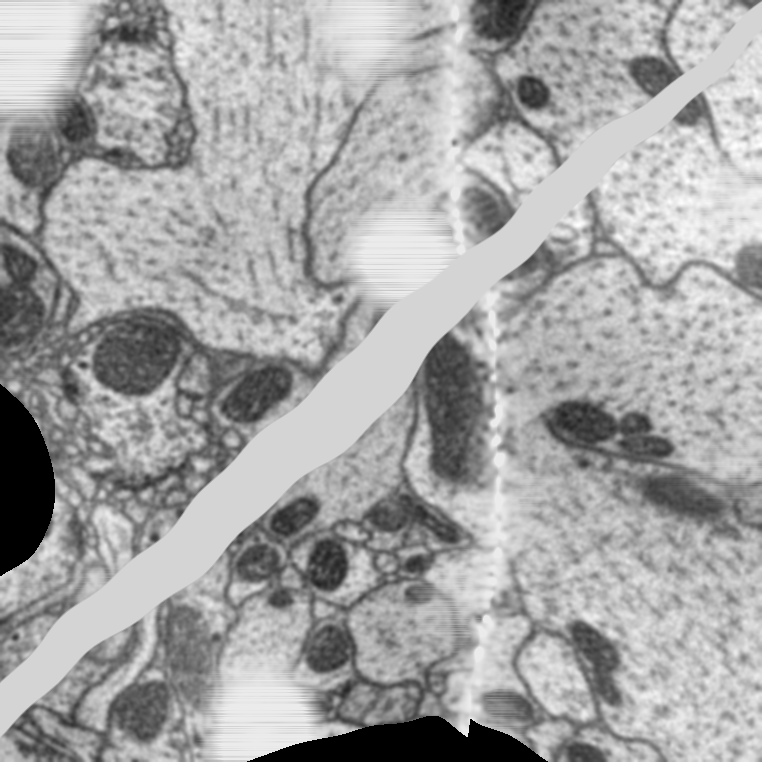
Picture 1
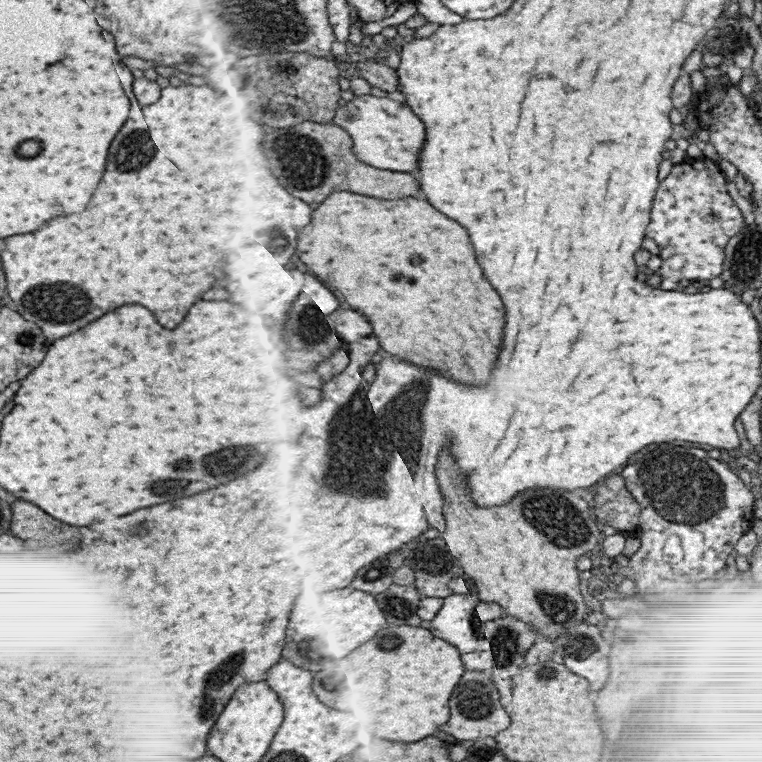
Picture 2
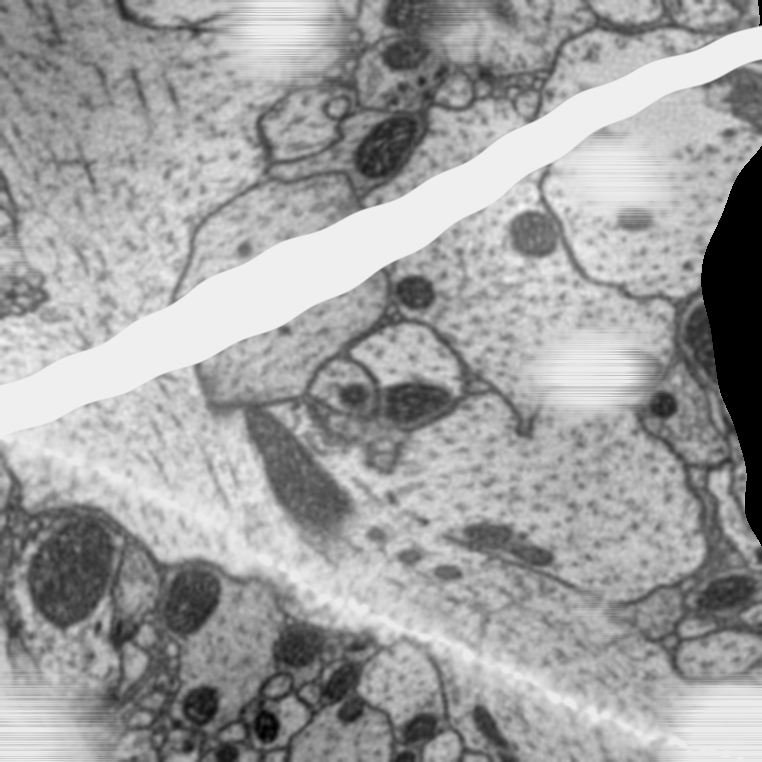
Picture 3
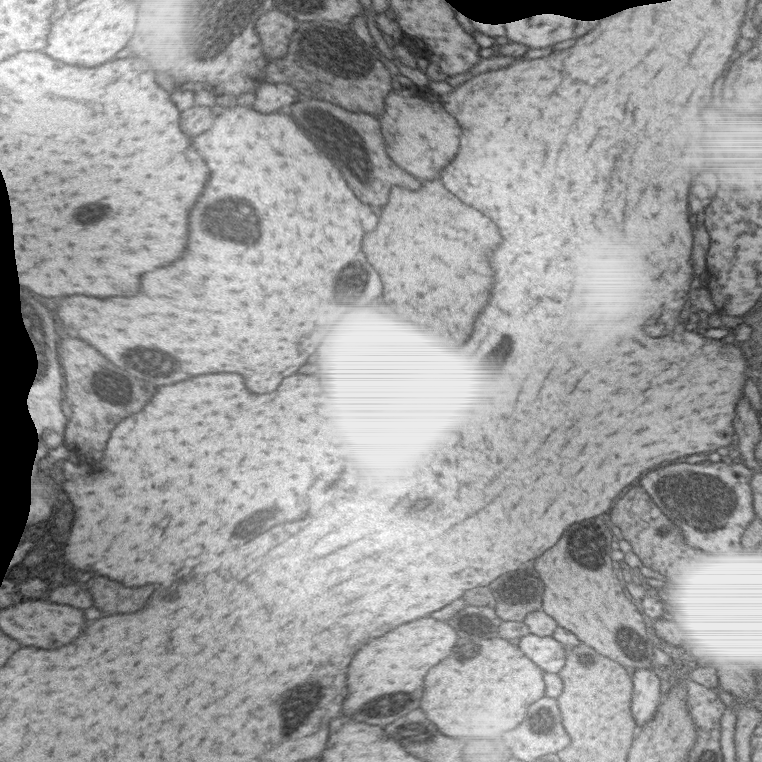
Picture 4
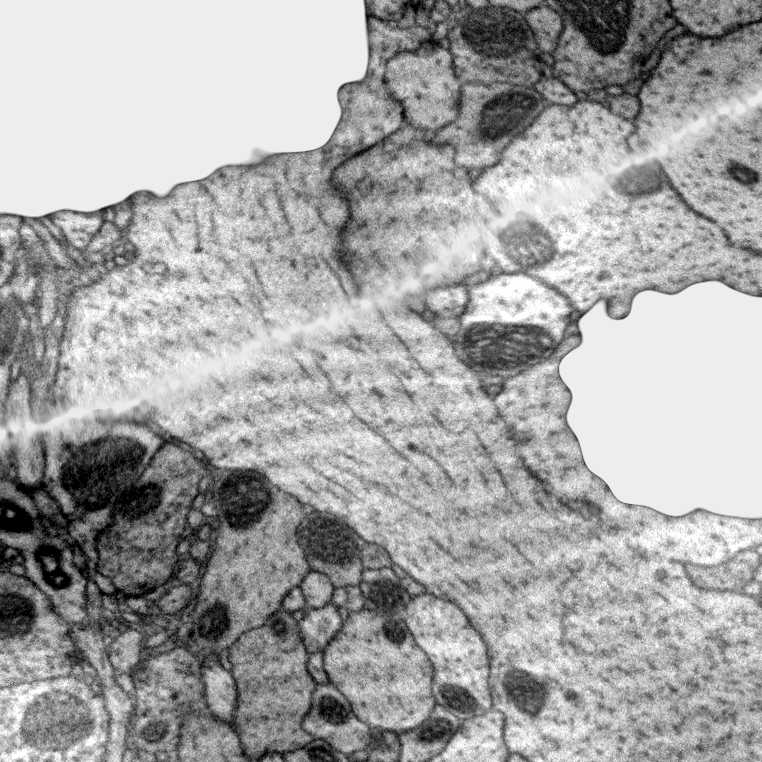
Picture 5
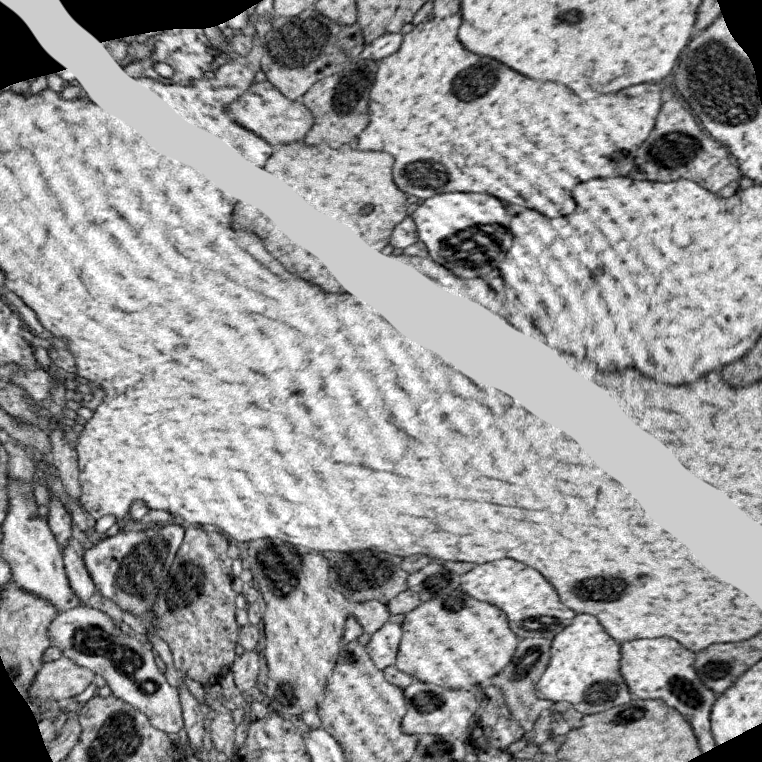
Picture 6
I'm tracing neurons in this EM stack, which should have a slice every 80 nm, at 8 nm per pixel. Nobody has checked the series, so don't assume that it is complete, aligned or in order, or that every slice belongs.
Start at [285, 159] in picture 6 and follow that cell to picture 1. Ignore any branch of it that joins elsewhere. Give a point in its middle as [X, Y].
[403, 144]

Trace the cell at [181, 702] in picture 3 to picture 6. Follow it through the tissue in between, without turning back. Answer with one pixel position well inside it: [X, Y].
[304, 612]

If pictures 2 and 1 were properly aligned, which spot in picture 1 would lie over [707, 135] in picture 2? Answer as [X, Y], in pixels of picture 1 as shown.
[122, 2]

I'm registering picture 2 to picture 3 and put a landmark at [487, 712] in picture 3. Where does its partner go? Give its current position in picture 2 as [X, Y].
[232, 650]

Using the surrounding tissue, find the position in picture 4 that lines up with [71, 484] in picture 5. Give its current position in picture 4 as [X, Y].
[723, 505]

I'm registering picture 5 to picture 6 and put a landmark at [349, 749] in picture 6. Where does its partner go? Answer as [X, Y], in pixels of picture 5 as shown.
[253, 712]

